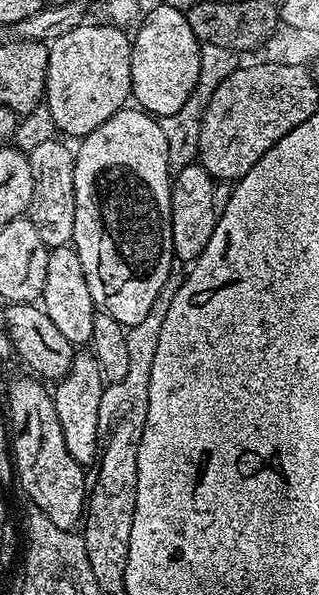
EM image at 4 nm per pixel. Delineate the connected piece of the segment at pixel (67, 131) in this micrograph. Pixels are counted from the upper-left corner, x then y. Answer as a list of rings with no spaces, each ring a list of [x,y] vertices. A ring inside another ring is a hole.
[[[80,22],[73,30],[50,41],[47,50],[45,105],[64,137],[89,135],[101,122],[113,118],[131,96],[132,37],[110,22],[87,23]]]

